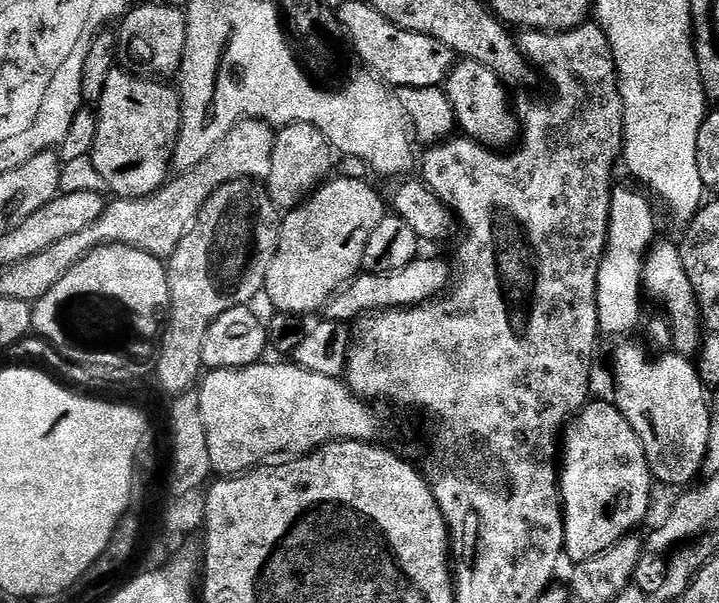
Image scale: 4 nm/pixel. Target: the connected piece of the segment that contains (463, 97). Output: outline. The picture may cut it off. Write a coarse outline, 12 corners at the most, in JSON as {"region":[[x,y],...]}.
{"region":[[457,59],[446,91],[456,127],[493,150],[518,132],[509,89]]}

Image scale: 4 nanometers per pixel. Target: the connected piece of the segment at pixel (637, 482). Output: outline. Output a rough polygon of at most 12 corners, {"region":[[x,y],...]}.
{"region":[[615,403],[562,436],[564,550],[610,550],[648,516],[654,477]]}

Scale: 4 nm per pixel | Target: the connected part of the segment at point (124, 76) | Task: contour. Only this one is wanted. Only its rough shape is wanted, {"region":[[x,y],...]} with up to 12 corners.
{"region":[[113,70],[90,161],[113,197],[169,179],[180,93]]}

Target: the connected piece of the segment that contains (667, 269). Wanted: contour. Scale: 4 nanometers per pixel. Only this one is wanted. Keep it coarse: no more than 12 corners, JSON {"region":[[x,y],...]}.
{"region":[[653,243],[642,288],[664,304],[671,351],[700,351],[700,303],[675,243]]}

